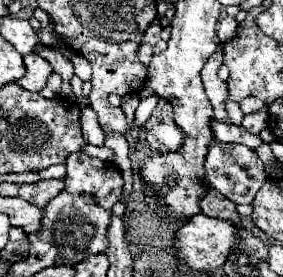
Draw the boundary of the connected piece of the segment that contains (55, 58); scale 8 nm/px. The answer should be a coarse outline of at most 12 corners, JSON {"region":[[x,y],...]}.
{"region":[[56,48],[38,52],[62,76],[62,96],[72,98],[74,66]]}

